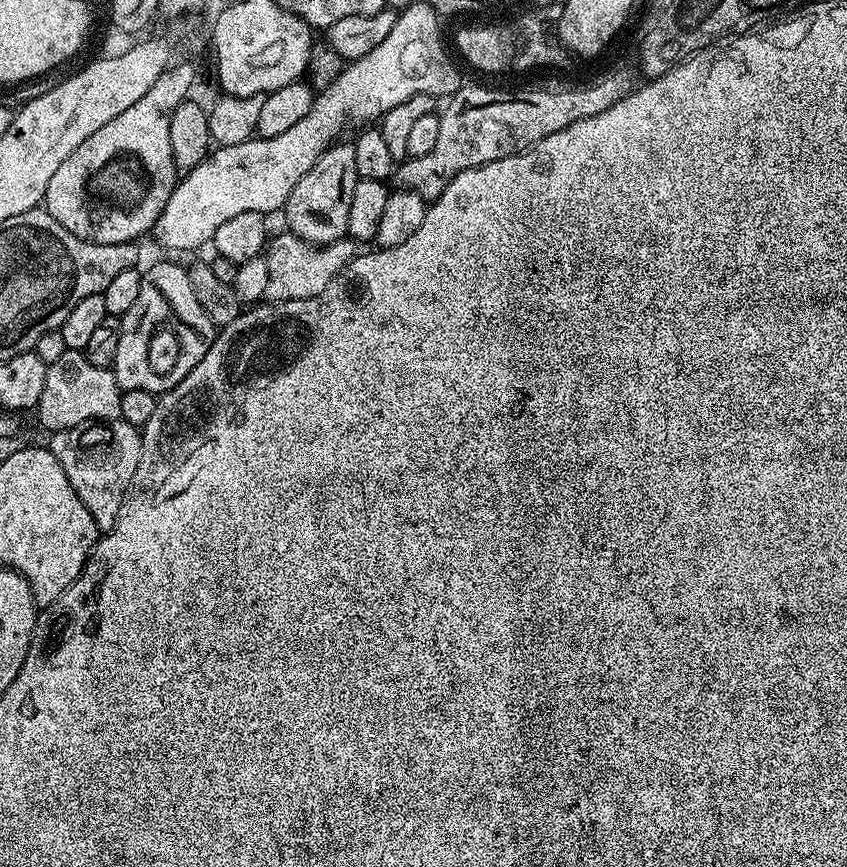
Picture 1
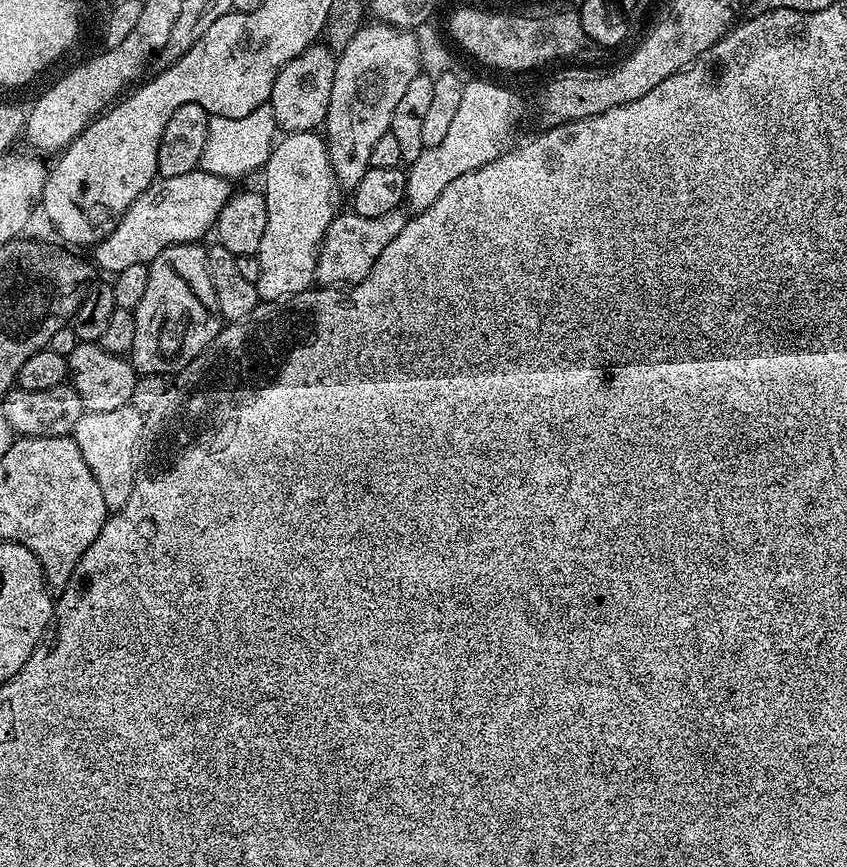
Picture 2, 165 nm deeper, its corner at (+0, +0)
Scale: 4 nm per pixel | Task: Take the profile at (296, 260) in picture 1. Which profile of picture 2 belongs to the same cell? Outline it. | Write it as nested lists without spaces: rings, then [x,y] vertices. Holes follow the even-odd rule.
[[[400,210],[390,214],[382,214],[382,218],[362,218],[354,211],[345,212],[345,216],[343,213],[337,214],[333,218],[324,235],[324,241],[320,243],[316,262],[316,280],[324,286],[348,286],[355,281],[366,278],[366,274],[370,274],[374,262],[378,262],[378,254],[382,254],[382,250],[386,250],[386,246],[390,246],[390,242],[394,242],[394,238],[398,238],[398,234],[402,234],[406,223],[406,216],[403,216],[403,211]]]

